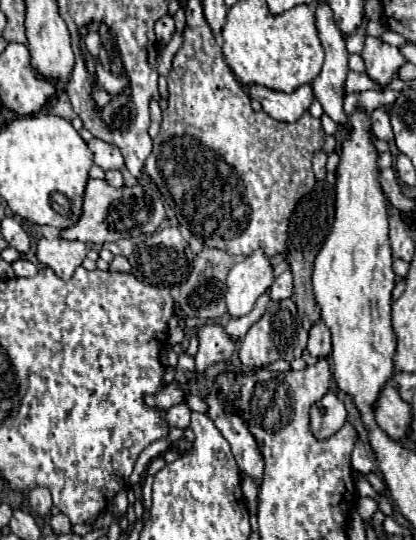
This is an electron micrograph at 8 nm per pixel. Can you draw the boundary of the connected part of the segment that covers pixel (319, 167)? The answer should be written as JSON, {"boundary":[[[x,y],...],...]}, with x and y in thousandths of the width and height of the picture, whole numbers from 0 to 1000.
{"boundary":[[[781,280],[757,283],[757,291],[752,291],[752,317],[757,317],[757,328],[772,331],[772,335],[776,335],[781,324],[786,324],[781,306],[786,306],[786,283],[781,283]]]}

